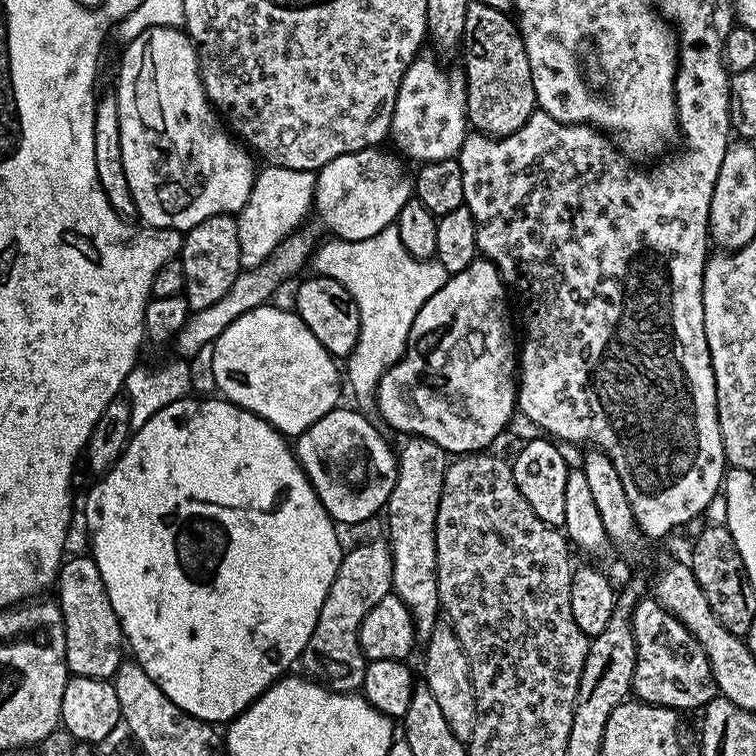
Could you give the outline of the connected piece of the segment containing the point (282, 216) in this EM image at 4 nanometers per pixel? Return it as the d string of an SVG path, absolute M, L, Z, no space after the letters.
M271 166L261 167L257 171L252 198L238 213L236 221L241 269L257 268L287 236L291 236L303 225L300 223L313 211L315 194L316 172Z

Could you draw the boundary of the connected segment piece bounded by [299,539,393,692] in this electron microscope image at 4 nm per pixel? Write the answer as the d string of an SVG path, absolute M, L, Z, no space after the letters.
M383 539L368 540L357 548L348 548L340 559L338 574L330 582L330 594L318 610L318 622L310 642L306 642L299 663L304 664L303 671L313 680L327 684L336 692L356 692L363 689L368 661L360 645L360 627L362 618L392 589L392 554L389 545Z

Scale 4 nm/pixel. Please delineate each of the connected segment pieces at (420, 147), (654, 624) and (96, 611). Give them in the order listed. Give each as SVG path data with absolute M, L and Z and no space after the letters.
M417 55L406 74L402 74L398 98L394 102L390 140L396 143L395 151L401 157L429 164L459 157L470 125L468 90L463 75L451 76L438 61L424 55Z
M641 595L632 608L632 633L636 643L636 665L632 679L635 699L661 708L703 709L716 699L710 662L700 643L678 618L666 611L651 595Z
M84 554L84 556L69 557L68 559L65 559L63 564L60 565L59 574L57 576L56 591L57 590L58 594L56 594L56 601L60 606L60 613L63 614L64 633L66 634L66 660L69 673L75 676L97 677L99 680L113 679L116 675L118 666L124 662L122 650L124 651L125 649L126 641L120 623L117 620L117 615L114 614L113 607L110 604L109 595L106 594L105 583L102 582L102 574L98 571L96 561L86 554Z

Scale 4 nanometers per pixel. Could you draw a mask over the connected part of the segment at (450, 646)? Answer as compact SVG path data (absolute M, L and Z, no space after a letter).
M447 622L436 623L432 636L426 641L426 647L428 649L424 652L423 683L428 685L430 694L434 694L434 699L438 701L446 723L450 730L454 730L454 738L466 742L474 734L476 721L476 699L466 654Z

